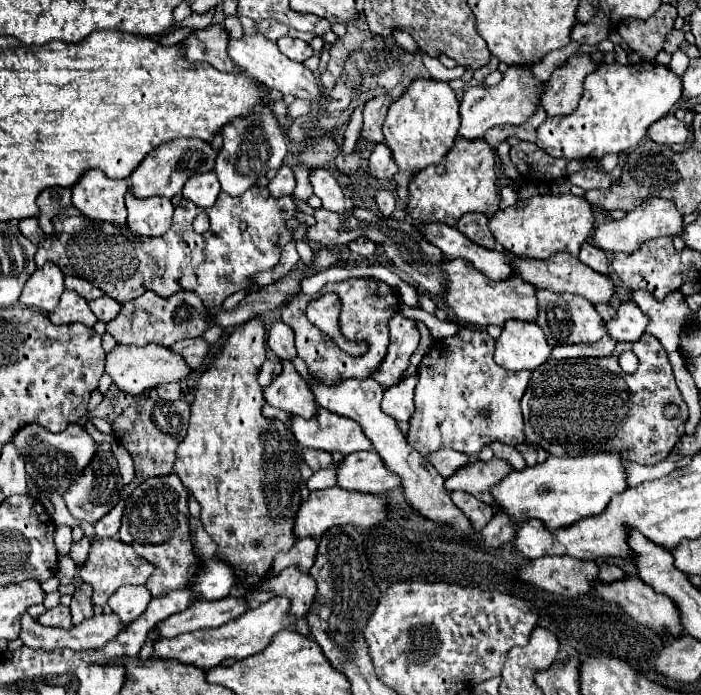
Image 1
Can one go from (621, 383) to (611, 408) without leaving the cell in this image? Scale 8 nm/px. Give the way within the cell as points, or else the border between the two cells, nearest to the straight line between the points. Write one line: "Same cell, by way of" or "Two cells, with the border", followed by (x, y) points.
Same cell, by way of (614, 396)

